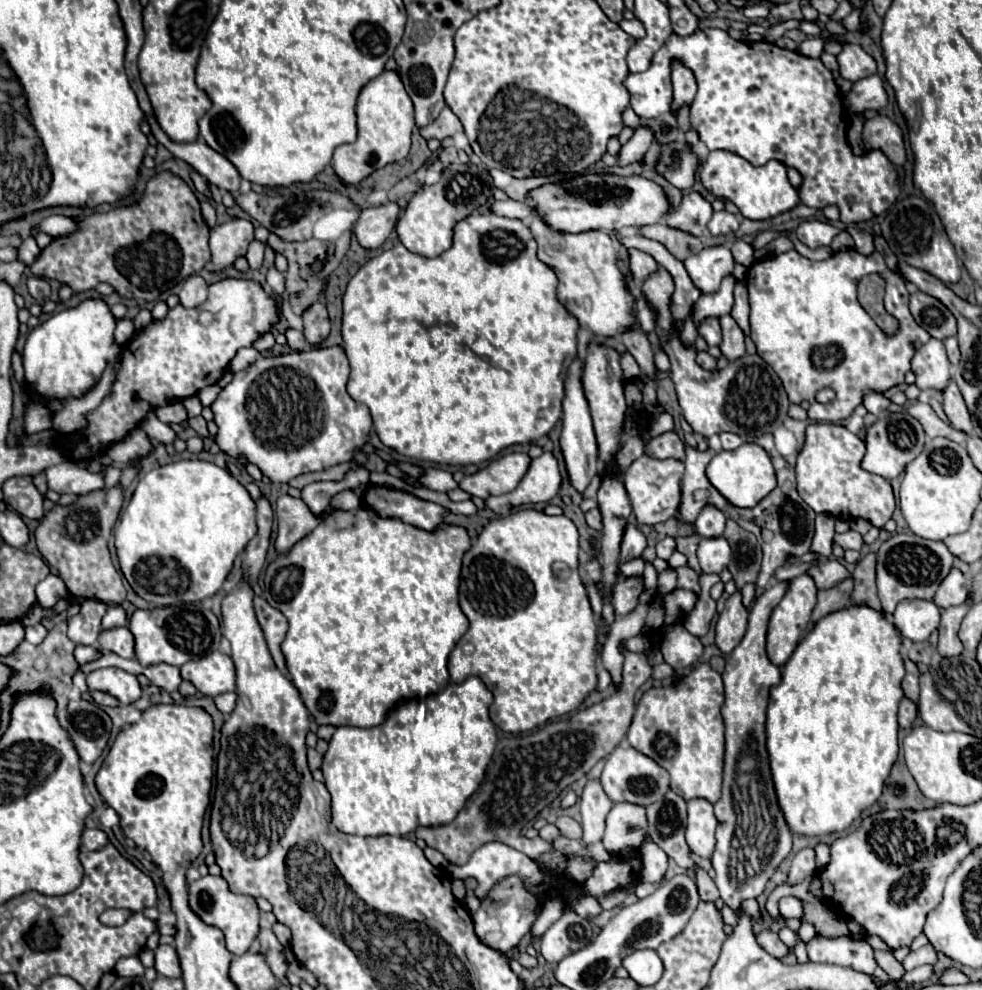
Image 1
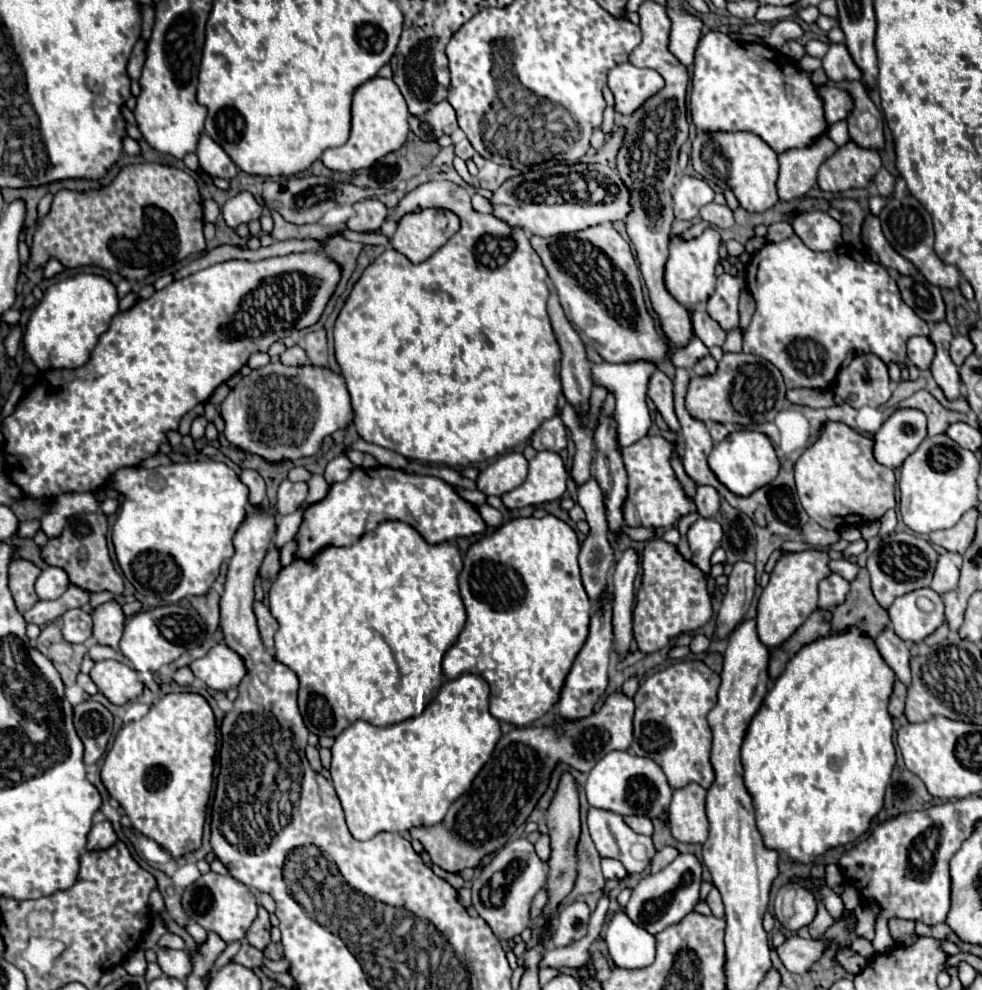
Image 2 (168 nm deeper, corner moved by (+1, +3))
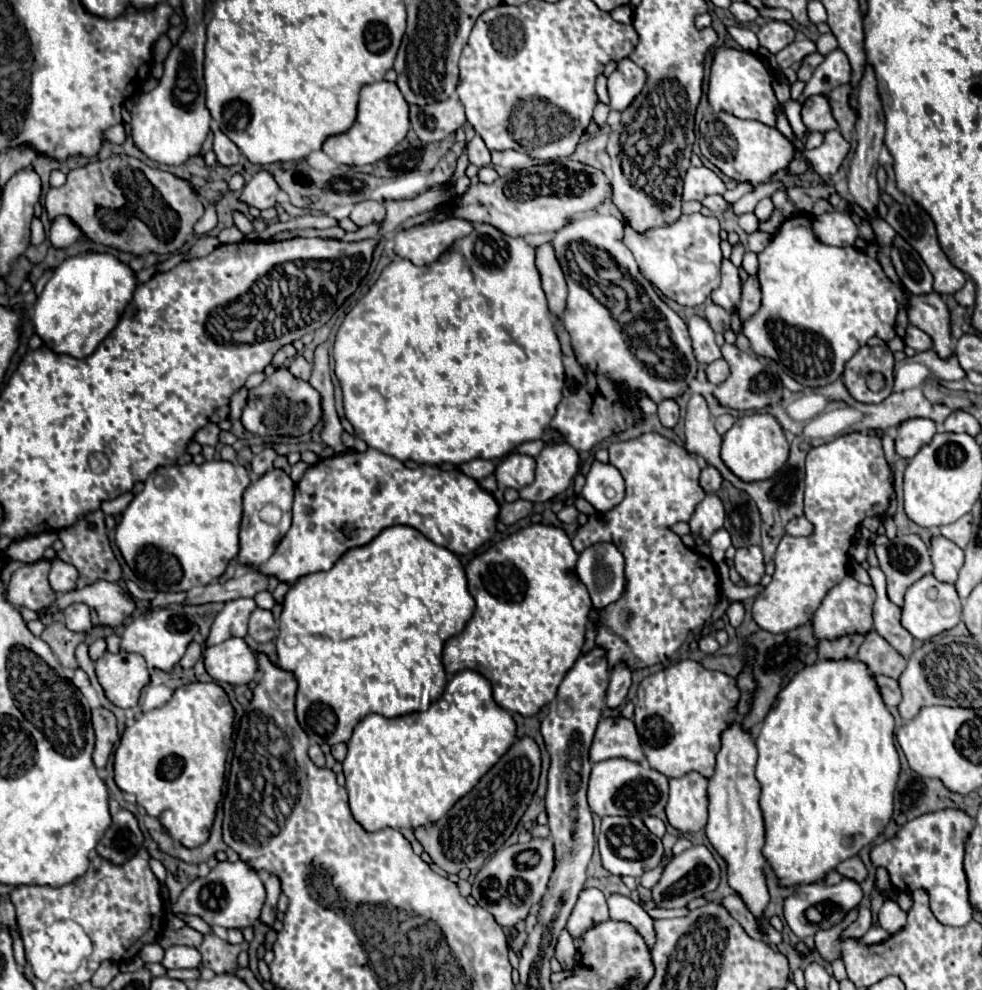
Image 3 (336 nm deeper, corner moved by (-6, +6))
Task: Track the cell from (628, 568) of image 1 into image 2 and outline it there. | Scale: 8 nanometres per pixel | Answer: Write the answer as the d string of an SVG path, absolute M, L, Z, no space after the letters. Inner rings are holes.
M614 693L606 699L600 711L592 713L586 719L580 719L574 723L558 723L558 727L516 727L512 729L508 735L500 737L490 761L480 769L472 787L452 803L446 817L438 825L432 825L432 827L412 827L410 829L412 839L418 839L424 845L430 859L434 861L434 865L442 867L444 871L458 873L466 867L470 869L478 867L486 855L500 851L506 845L506 841L512 837L512 833L526 821L526 817L532 813L538 799L546 791L550 773L558 761L566 763L572 769L578 769L580 773L588 773L606 753L616 751L616 749L628 751L632 743L632 717L634 717L634 701L628 699L624 693Z

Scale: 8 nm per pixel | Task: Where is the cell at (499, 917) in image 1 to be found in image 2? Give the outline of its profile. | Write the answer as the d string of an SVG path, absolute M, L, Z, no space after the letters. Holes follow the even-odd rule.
M520 837L516 841L506 843L506 847L502 847L494 855L494 859L482 869L482 873L474 879L474 883L472 883L472 905L476 907L478 915L490 925L490 929L494 931L494 935L498 939L502 939L502 941L508 941L514 935L520 935L524 931L524 927L528 927L528 921L530 921L530 917L528 917L530 903L532 903L534 895L544 887L544 883L546 883L546 865L536 855L534 845L526 837ZM496 871L504 873L504 877L510 881L510 887L506 889L504 899L502 899L502 903L498 907L490 905L490 897L482 895L482 889L490 883L490 877Z

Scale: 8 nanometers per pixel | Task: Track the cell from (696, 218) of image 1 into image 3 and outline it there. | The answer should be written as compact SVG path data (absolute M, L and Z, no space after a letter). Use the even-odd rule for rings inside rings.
M691 166L685 174L685 186L683 186L683 200L703 200L709 194L723 194L725 192L725 184L723 180L709 168L701 166L695 168Z

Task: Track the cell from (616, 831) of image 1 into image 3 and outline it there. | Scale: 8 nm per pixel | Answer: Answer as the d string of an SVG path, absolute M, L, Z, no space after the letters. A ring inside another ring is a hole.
M649 816L649 818L645 818L643 822L645 822L645 826L647 826L655 836L661 838L661 836L665 834L665 824L663 824L661 818L657 818L657 816Z

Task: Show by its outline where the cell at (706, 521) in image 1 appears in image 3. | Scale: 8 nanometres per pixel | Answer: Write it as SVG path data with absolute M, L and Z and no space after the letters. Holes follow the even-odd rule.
M705 466L703 470L701 470L701 488L709 494L709 492L717 492L719 488L721 488L721 482L723 482L723 478L721 478L721 474L713 468L713 466Z

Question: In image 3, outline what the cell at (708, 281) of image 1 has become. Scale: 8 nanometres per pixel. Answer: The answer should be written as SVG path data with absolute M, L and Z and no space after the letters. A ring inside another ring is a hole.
M683 214L675 224L667 228L653 228L645 234L637 234L631 226L625 226L623 242L633 252L643 276L681 306L703 304L721 282L719 266L723 256L719 248L719 222L715 216L707 218L703 214Z

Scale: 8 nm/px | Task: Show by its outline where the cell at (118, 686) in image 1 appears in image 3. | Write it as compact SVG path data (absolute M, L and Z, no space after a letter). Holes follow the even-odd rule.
M105 652L95 662L97 680L105 690L105 696L119 708L133 708L139 700L143 686L149 684L149 672L145 660L131 652Z

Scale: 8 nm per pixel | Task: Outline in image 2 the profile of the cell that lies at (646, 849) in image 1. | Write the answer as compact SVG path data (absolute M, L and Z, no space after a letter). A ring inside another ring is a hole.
M592 807L588 813L588 829L598 855L620 861L630 875L646 871L656 853L652 839L634 833L624 823L622 815L598 811Z

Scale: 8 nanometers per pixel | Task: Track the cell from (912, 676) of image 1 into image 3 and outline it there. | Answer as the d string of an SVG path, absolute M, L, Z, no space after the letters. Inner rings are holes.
M869 568L869 576L873 580L873 588L877 592L877 600L873 606L873 628L879 636L883 636L901 656L909 658L913 652L913 636L905 632L901 626L901 608L895 606L885 594L885 576L879 568Z

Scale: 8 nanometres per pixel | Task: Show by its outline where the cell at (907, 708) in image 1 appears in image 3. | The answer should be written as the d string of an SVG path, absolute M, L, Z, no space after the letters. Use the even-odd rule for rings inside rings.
M877 676L877 684L879 684L883 700L889 708L897 706L901 702L901 688L899 688L897 680L889 680L887 676Z

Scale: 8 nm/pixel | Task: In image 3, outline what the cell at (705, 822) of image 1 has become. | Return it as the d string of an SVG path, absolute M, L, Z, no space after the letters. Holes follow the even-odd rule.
M689 772L669 780L667 820L679 832L699 832L707 824L707 778Z

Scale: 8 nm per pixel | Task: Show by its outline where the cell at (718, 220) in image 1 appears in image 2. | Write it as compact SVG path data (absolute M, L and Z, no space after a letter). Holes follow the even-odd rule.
M708 203L700 209L700 217L714 227L732 227L734 225L734 215L728 205Z

